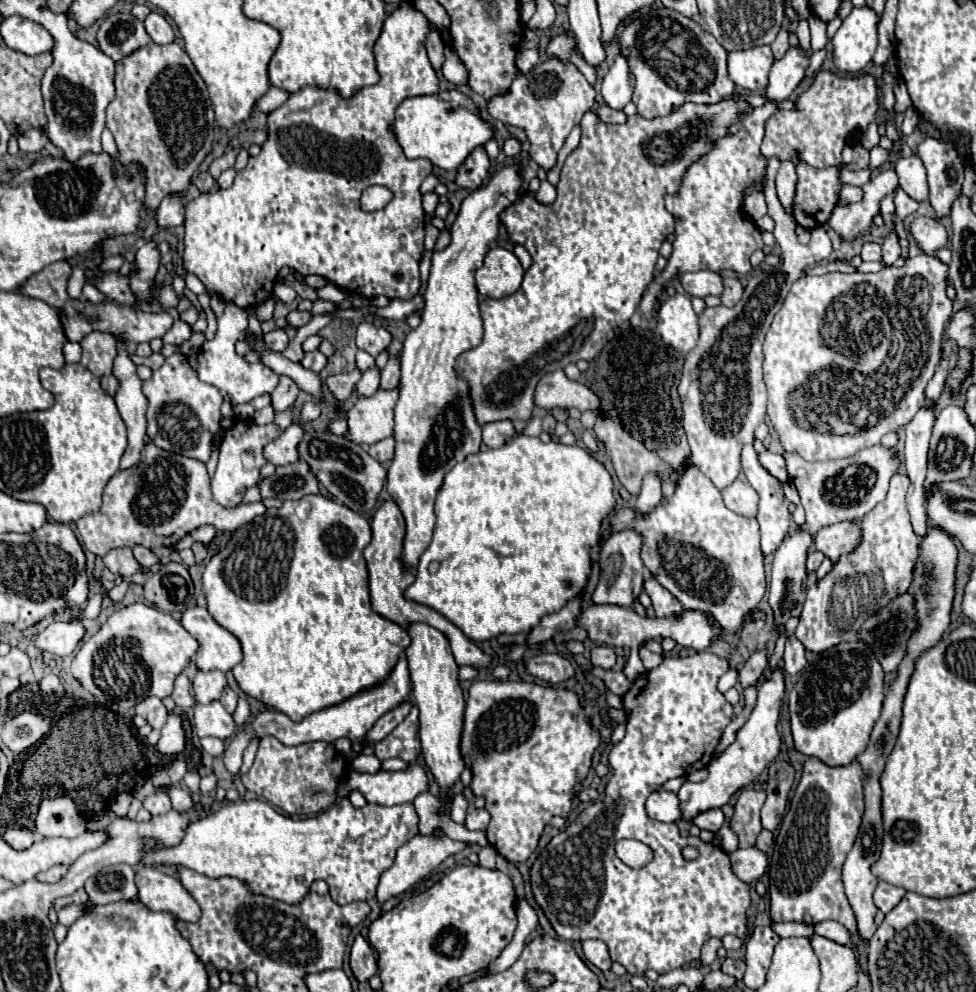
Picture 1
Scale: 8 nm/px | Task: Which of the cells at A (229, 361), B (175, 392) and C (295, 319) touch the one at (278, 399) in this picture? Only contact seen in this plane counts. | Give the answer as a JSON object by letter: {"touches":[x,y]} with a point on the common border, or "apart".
{"A":{"touches":[275,386]},"B":"apart","C":"apart"}

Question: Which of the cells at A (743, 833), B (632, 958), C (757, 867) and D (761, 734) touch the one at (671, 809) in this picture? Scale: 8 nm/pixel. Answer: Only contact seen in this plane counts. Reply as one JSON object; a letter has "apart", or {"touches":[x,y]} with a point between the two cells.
{"A":"apart","B":{"touches":[647,813]},"C":"apart","D":{"touches":[678,806]}}

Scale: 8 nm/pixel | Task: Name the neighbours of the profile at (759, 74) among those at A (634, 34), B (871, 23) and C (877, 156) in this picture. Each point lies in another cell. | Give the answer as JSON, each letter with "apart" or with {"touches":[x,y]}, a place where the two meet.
{"A":{"touches":[728,75]},"B":"apart","C":"apart"}

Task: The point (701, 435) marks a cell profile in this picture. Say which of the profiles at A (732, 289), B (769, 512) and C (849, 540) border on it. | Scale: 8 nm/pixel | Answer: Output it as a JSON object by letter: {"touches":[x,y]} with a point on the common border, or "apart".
{"A":{"touches":[739,298]},"B":{"touches":[740,457]},"C":"apart"}

